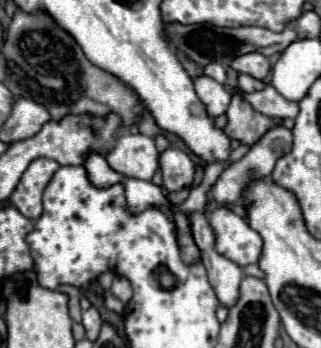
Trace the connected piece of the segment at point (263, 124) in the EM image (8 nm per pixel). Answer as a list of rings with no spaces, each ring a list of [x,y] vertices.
[[[233,95],[225,115],[227,115],[227,125],[223,133],[229,139],[237,139],[249,147],[253,147],[269,129],[281,125],[281,119],[267,117],[255,111],[241,95]]]

